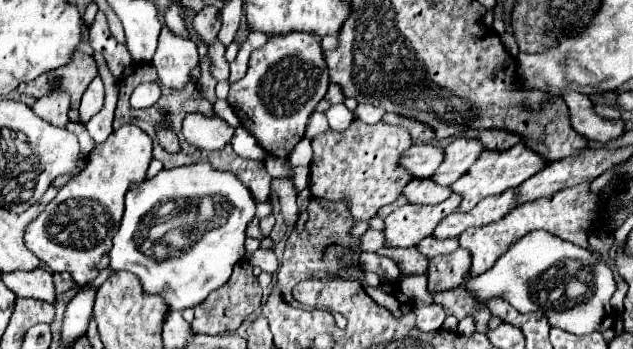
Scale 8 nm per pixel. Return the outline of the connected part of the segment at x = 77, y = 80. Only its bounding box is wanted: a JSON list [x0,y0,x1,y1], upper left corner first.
[18,50,96,108]

